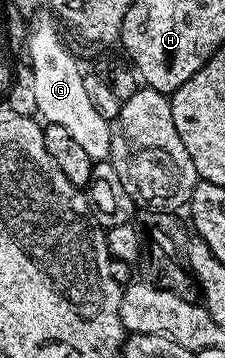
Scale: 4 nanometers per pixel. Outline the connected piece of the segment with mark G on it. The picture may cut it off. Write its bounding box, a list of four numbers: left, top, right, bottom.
[29,17,111,163]

